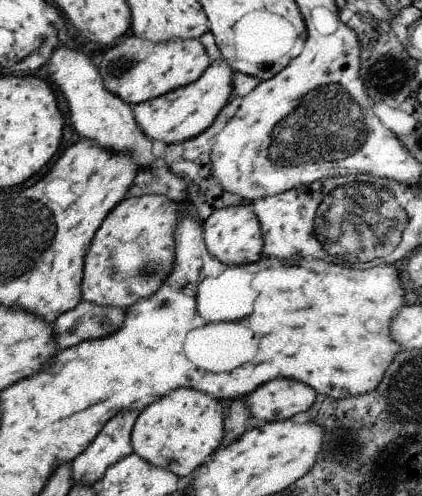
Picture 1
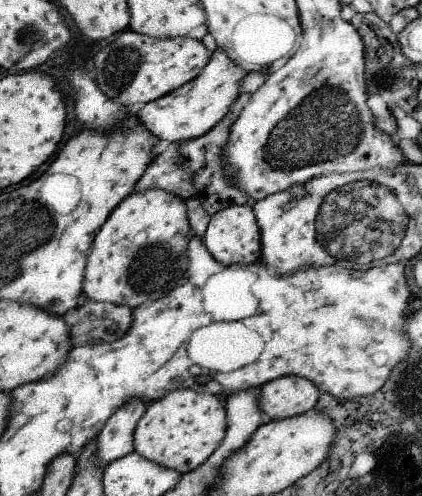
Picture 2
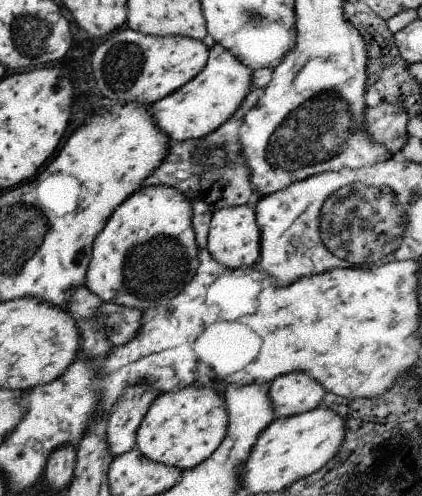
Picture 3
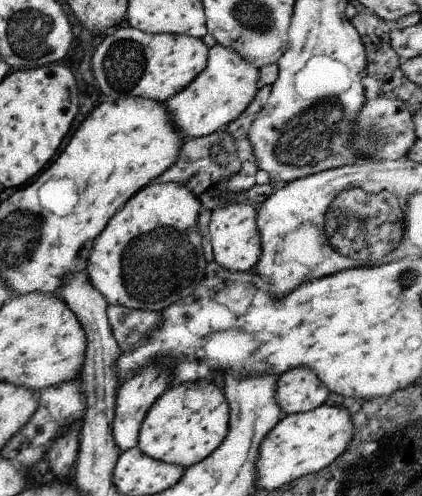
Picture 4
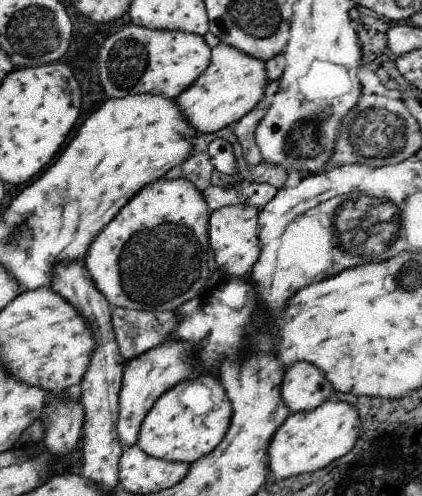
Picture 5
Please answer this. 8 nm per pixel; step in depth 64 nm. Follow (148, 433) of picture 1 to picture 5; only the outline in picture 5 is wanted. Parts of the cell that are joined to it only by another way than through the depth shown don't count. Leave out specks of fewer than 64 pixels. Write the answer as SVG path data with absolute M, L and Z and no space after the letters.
M207 376L207 386L197 380L183 380L167 390L149 410L141 424L137 446L157 460L193 464L211 454L227 436L233 406L217 380Z

